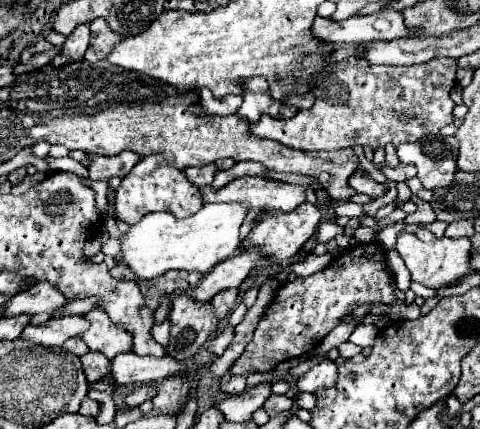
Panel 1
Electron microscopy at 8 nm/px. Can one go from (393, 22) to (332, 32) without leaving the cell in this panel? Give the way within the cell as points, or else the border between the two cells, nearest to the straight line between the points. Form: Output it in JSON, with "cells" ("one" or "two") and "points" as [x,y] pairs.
{"cells":"one","points":[[393,30],[376,35]]}

